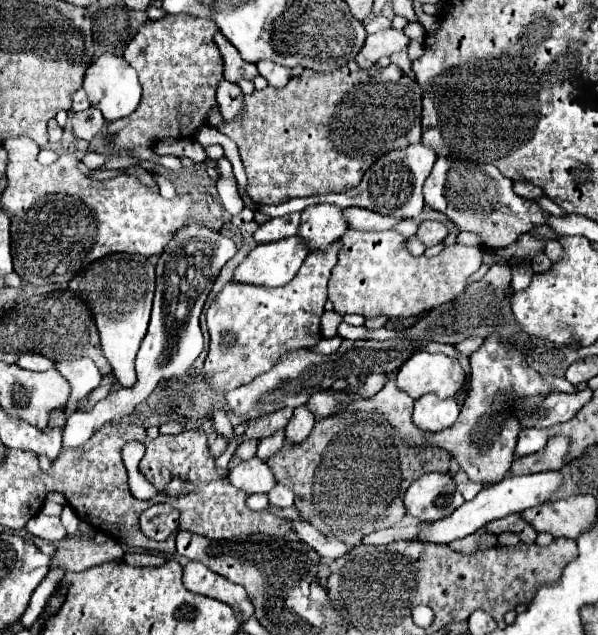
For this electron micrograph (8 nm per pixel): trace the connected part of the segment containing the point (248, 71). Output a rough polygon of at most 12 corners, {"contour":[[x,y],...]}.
{"contour":[[216,34],[224,58],[224,78],[254,80],[258,70],[242,60],[238,50]]}

